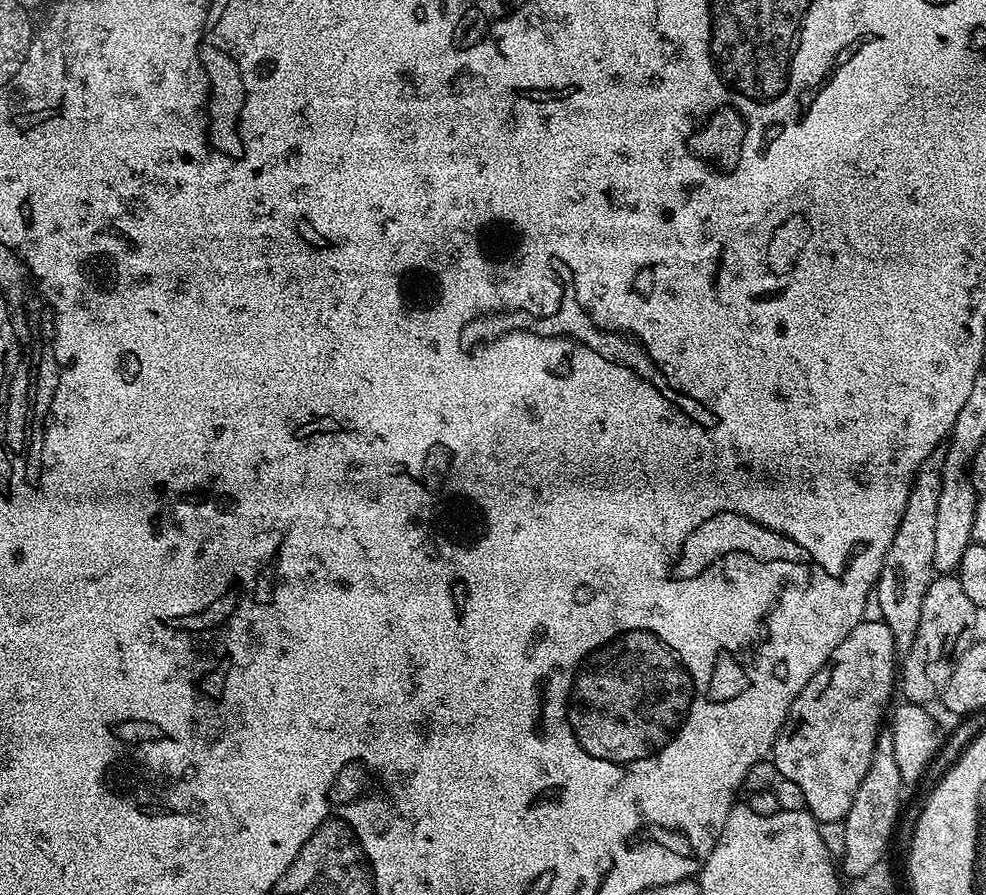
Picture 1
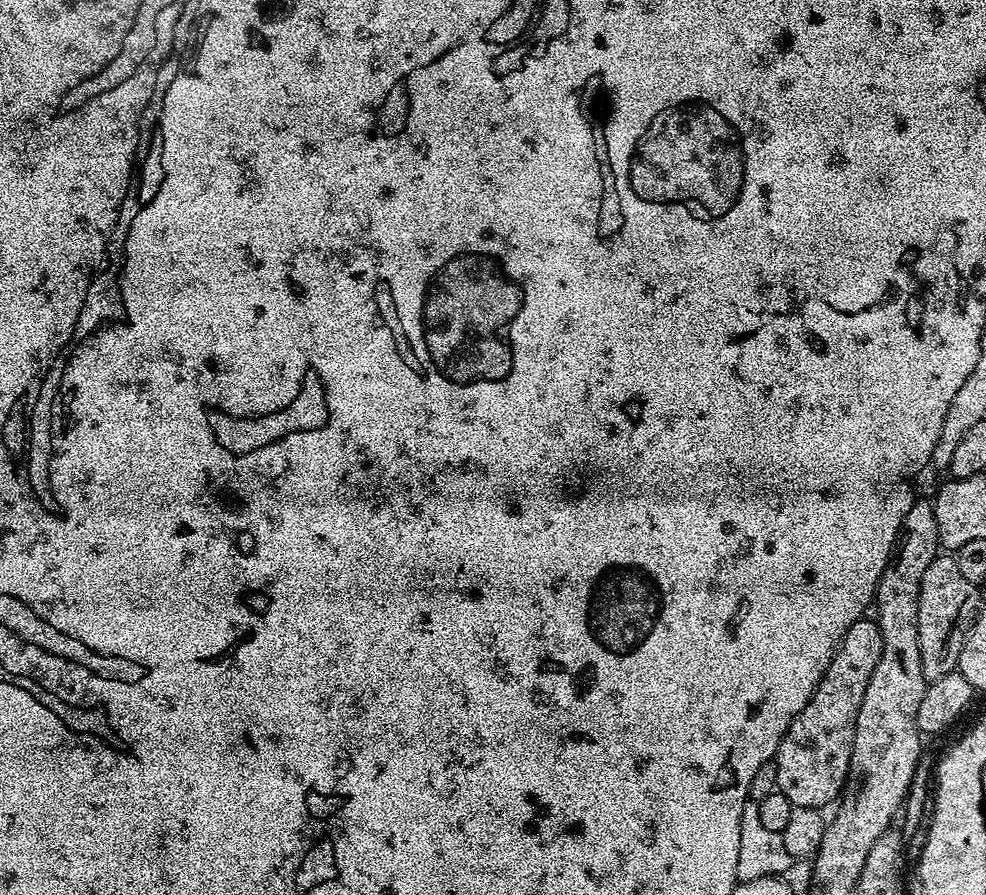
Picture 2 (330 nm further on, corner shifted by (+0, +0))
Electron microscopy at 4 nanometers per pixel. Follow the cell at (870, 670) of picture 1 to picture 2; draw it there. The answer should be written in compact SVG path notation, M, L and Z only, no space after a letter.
M862 618L854 622L832 655L830 666L818 682L810 702L806 702L789 722L774 759L778 770L777 789L790 798L793 808L824 810L832 799L835 801L845 791L848 772L853 771L852 747L858 710L883 649L880 626L875 619Z

